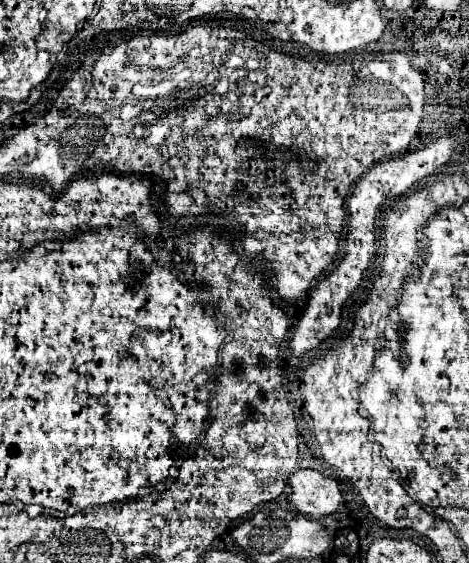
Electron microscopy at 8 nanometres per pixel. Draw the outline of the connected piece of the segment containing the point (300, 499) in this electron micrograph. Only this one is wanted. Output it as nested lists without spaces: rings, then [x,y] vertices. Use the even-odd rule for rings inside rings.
[[[317,470],[295,472],[289,478],[289,486],[293,490],[291,500],[295,508],[311,518],[333,514],[341,504],[339,484]]]

